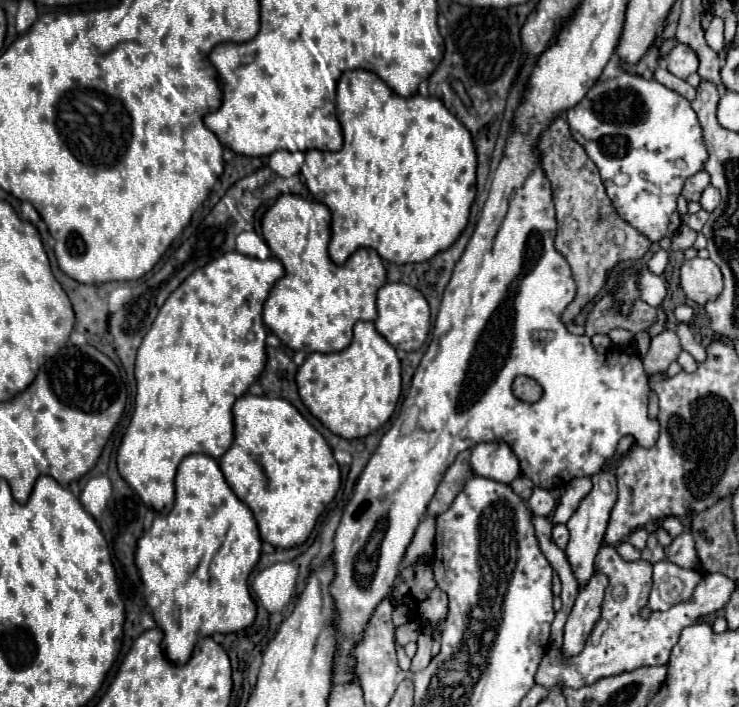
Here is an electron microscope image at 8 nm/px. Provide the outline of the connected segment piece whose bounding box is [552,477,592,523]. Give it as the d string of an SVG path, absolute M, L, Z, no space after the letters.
M582 477L582 479L576 479L572 481L568 487L566 487L566 493L562 495L556 511L554 511L554 517L552 517L552 523L566 523L570 519L570 515L576 511L576 507L580 505L580 501L592 491L592 481L588 477Z

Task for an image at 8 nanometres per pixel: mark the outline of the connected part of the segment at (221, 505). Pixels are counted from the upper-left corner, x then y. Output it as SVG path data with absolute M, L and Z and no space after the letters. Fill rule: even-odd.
M188 455L176 473L176 503L168 515L158 515L138 541L136 565L144 583L144 597L158 627L164 631L166 657L176 665L186 665L198 637L214 633L236 633L256 619L256 603L248 589L248 577L260 561L262 539L256 519L226 483L220 465L208 455Z

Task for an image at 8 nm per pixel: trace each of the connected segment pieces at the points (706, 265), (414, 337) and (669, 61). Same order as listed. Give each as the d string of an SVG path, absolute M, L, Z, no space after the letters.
M696 257L684 261L680 277L682 277L680 285L686 297L698 305L706 305L708 301L714 301L722 293L722 271L710 259Z
M386 283L378 291L376 307L378 307L378 319L374 321L376 331L392 347L410 353L410 351L418 351L426 343L426 337L430 333L430 307L418 289L404 283Z
M678 43L666 57L666 67L670 73L674 73L680 79L686 79L688 75L698 71L698 57L692 51L692 47Z

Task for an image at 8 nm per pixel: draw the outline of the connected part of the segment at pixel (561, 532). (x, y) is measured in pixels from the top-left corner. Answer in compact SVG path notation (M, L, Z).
M554 525L554 531L552 531L552 537L554 537L556 545L564 549L564 547L566 547L566 543L568 543L568 539L570 539L570 533L568 533L566 525Z

